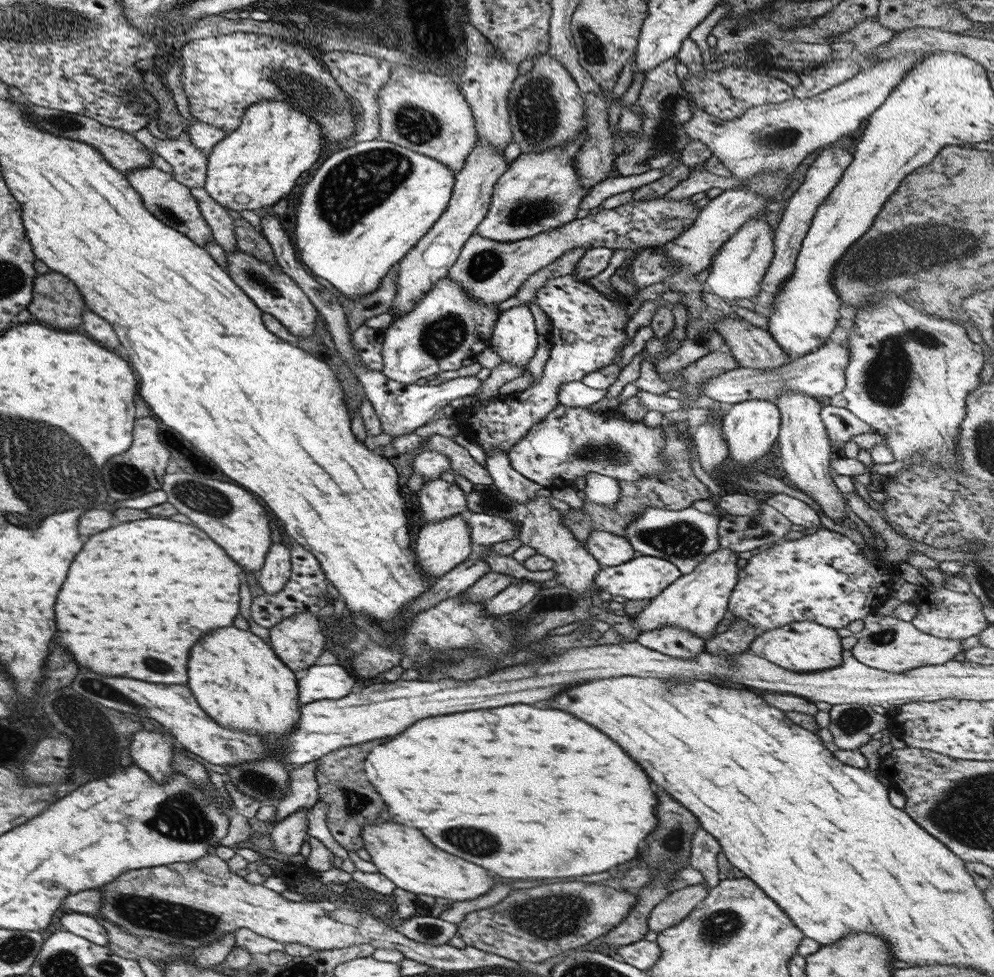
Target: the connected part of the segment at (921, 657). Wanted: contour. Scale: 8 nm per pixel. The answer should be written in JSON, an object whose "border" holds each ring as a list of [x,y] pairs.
{"border":[[[875,612],[864,616],[862,621],[863,630],[860,630],[856,635],[857,641],[852,646],[851,653],[857,662],[861,662],[861,664],[865,664],[865,666],[873,668],[875,671],[879,670],[882,672],[902,674],[910,669],[943,664],[953,659],[953,656],[958,652],[963,651],[961,640],[949,640],[949,638],[931,636],[917,630],[910,622],[876,614]]]}

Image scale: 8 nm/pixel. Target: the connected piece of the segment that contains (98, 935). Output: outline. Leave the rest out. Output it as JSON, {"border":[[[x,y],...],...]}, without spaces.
{"border":[[[65,912],[59,918],[59,924],[62,931],[71,932],[92,944],[105,947],[108,945],[107,932],[97,923],[94,915]]]}

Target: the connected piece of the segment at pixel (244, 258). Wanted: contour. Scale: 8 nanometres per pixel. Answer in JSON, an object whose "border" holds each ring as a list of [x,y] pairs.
{"border":[[[235,248],[233,252],[225,252],[225,259],[227,263],[225,272],[261,313],[273,316],[293,336],[305,338],[313,334],[317,318],[316,309],[299,286],[279,268],[279,264],[259,262],[257,258],[243,254],[239,248]]]}

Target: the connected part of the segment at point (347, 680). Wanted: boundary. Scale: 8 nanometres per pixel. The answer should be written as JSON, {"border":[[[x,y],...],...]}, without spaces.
{"border":[[[338,664],[311,666],[305,676],[296,680],[299,705],[315,700],[339,699],[351,692],[359,681]]]}

